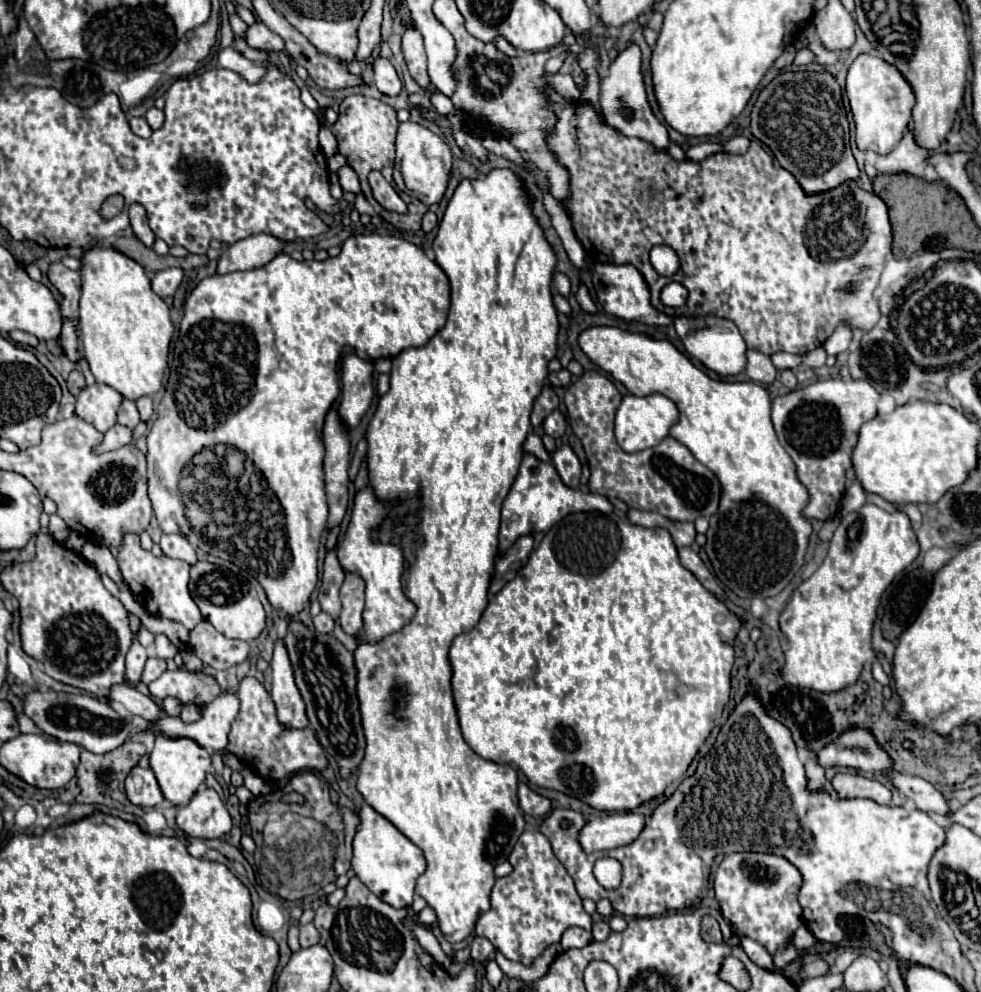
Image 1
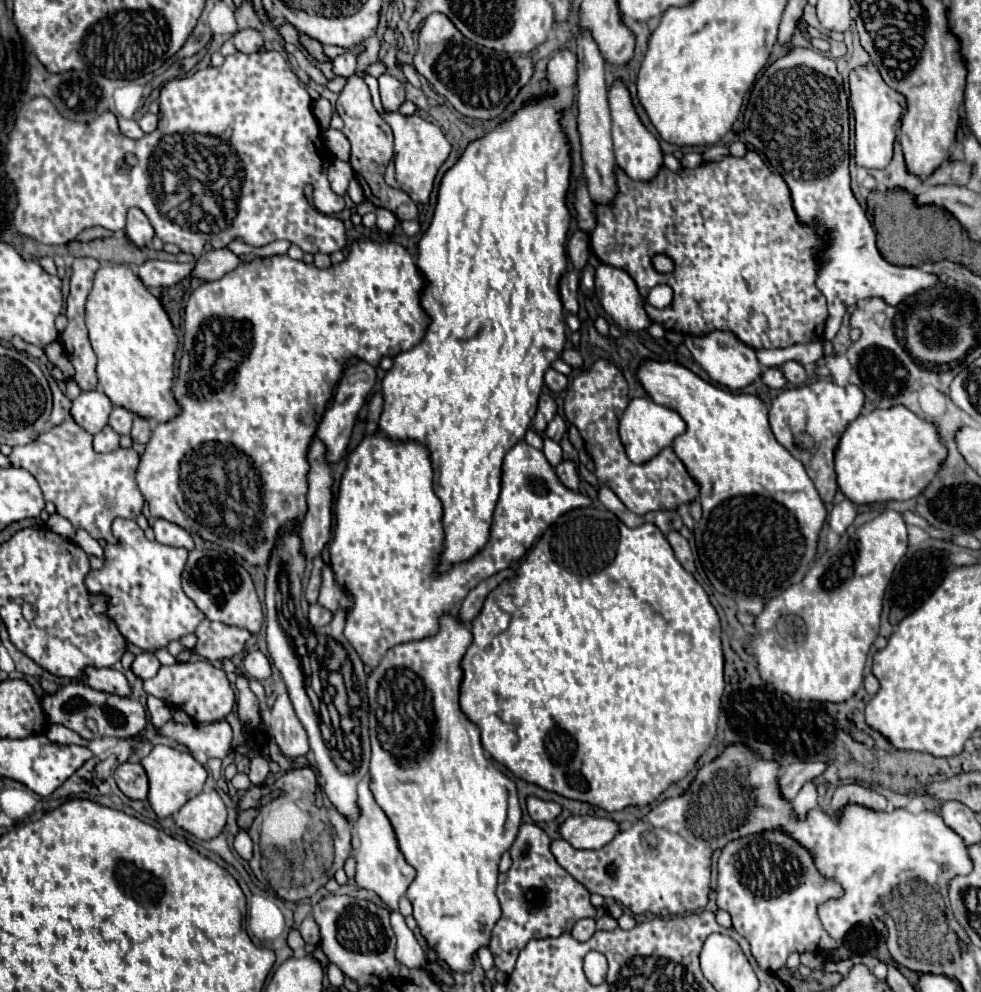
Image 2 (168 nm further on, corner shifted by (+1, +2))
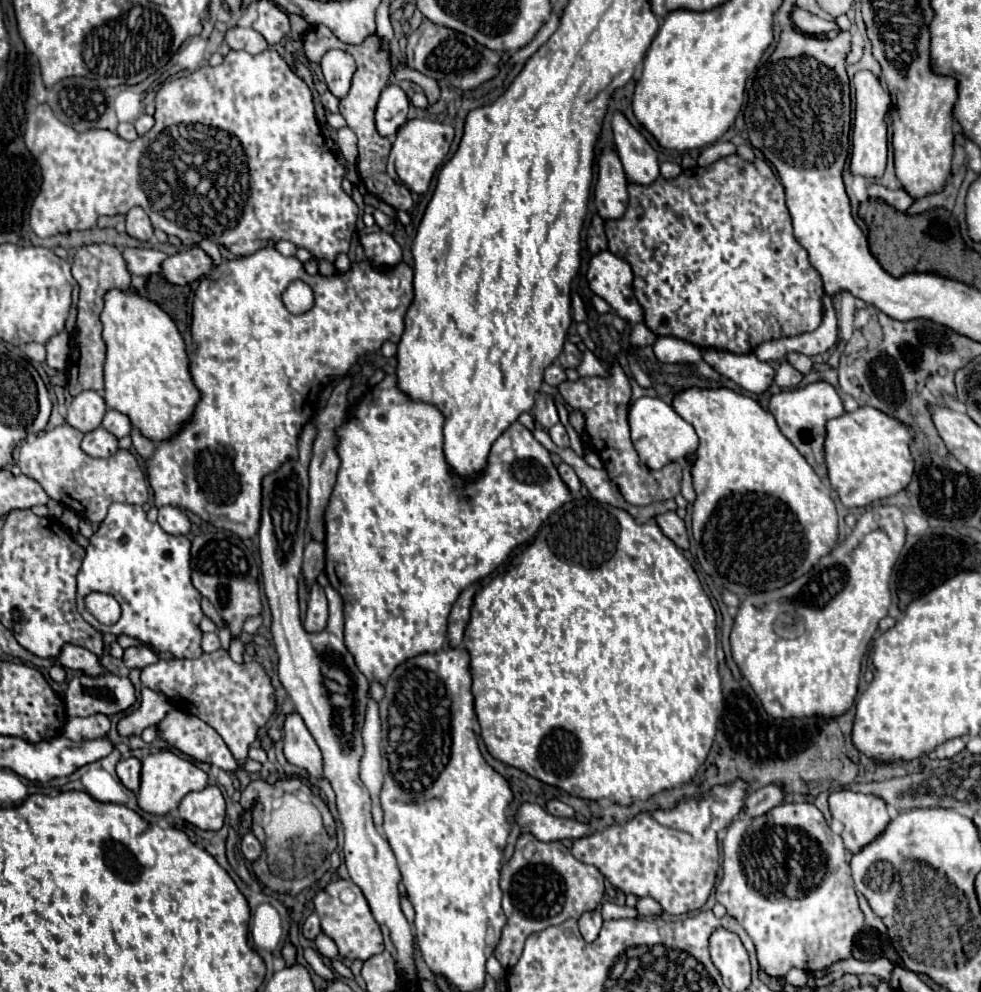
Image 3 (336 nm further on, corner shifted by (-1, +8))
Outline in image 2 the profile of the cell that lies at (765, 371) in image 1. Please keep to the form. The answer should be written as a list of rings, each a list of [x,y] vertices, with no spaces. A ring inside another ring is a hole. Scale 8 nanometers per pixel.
[[[765,368],[761,372],[761,382],[767,384],[769,388],[777,388],[777,390],[781,390],[787,384],[787,380],[783,378],[783,372],[779,368]]]

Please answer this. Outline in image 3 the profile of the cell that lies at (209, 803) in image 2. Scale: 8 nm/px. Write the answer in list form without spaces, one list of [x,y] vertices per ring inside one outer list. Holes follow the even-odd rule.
[[[207,786],[199,792],[189,792],[179,804],[179,816],[201,830],[219,830],[225,820],[221,790],[217,786]]]

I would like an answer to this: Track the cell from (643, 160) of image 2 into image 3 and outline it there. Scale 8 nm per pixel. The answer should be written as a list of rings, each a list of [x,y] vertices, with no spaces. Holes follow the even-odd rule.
[[[615,112],[613,116],[613,134],[615,150],[623,164],[627,180],[643,186],[655,182],[659,178],[659,162],[655,150],[619,112]]]

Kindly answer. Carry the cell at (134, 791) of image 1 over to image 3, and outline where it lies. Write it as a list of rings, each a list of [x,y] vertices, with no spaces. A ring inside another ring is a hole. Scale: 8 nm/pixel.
[[[135,756],[119,760],[119,764],[117,764],[117,776],[119,776],[121,784],[127,790],[137,792],[139,790],[139,782],[141,782],[141,762]]]

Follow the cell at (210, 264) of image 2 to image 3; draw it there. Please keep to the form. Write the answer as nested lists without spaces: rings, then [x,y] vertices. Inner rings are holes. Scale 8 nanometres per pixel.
[[[191,246],[189,250],[177,252],[165,258],[161,264],[161,276],[175,286],[185,286],[201,278],[209,270],[211,270],[211,258],[199,246]]]

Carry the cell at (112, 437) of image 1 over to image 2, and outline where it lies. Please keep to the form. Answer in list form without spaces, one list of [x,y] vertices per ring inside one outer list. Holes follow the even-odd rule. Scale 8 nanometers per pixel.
[[[105,426],[99,434],[95,434],[93,448],[95,448],[95,452],[111,452],[111,450],[117,450],[119,448],[119,434],[113,432],[113,428]]]

